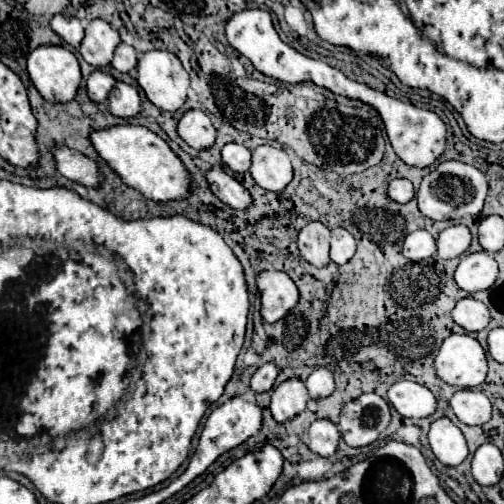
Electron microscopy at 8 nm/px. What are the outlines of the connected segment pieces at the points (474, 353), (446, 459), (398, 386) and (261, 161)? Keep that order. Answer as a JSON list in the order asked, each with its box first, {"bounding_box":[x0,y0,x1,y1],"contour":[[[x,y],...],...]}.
[{"bounding_box":[435,334,487,388],"contour":[[[451,334],[435,358],[437,376],[457,388],[475,388],[485,382],[487,358],[481,344],[469,334]]]},{"bounding_box":[429,418,469,466],"contour":[[[439,418],[431,424],[429,444],[437,460],[445,466],[459,466],[469,454],[461,430],[449,418]]]},{"bounding_box":[389,382,437,418],"contour":[[[395,382],[389,388],[389,402],[403,418],[427,418],[437,408],[435,394],[417,382]]]},{"bounding_box":[251,146,293,192],"contour":[[[259,146],[253,150],[251,176],[255,182],[271,192],[281,192],[293,180],[293,168],[287,152],[275,146]]]}]

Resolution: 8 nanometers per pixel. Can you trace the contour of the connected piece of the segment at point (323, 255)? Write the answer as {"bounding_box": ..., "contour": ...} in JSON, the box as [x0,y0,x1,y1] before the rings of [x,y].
{"bounding_box":[297,222,331,268],"contour":[[[309,222],[299,232],[299,240],[297,240],[301,256],[317,268],[323,268],[331,262],[329,242],[331,242],[331,230],[321,222]]]}

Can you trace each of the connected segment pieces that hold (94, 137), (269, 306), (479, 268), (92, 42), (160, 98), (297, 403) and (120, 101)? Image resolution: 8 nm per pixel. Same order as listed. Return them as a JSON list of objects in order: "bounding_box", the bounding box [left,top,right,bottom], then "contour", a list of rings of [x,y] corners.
[{"bounding_box":[91,126,191,202],"contour":[[[113,126],[109,130],[97,130],[91,132],[91,142],[95,150],[101,154],[101,158],[121,176],[121,180],[127,186],[139,190],[145,198],[155,202],[171,202],[171,200],[183,200],[191,194],[191,174],[181,162],[181,158],[169,148],[169,144],[161,136],[147,130],[145,126]]]},{"bounding_box":[255,270,299,324],"contour":[[[263,270],[255,274],[255,282],[261,296],[261,318],[267,324],[275,324],[297,306],[299,290],[285,272]]]},{"bounding_box":[455,250,497,294],"contour":[[[485,250],[465,256],[455,270],[457,286],[469,294],[491,288],[495,280],[497,280],[497,262]]]},{"bounding_box":[79,20,121,68],"contour":[[[91,20],[89,24],[85,24],[85,38],[81,42],[79,54],[91,66],[105,68],[111,62],[113,52],[119,44],[121,44],[121,38],[115,28],[111,28],[103,20]]]},{"bounding_box":[137,50,189,112],"contour":[[[163,50],[141,54],[137,74],[139,86],[157,108],[175,112],[185,104],[189,74],[175,54]]]},{"bounding_box":[269,378,309,422],"contour":[[[291,378],[281,382],[271,396],[269,410],[277,422],[287,422],[305,410],[309,402],[309,394],[305,384],[299,378]]]},{"bounding_box":[109,82,141,118],"contour":[[[117,82],[109,94],[109,106],[111,106],[113,116],[119,116],[119,118],[137,116],[141,112],[141,98],[139,98],[137,88],[125,82]]]}]

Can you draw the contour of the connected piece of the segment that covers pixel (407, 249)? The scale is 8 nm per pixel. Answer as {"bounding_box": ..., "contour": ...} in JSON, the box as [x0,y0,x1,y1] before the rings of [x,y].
{"bounding_box":[403,230,437,262],"contour":[[[427,230],[411,232],[403,242],[403,256],[411,262],[419,262],[419,256],[433,256],[437,252],[437,242]]]}

